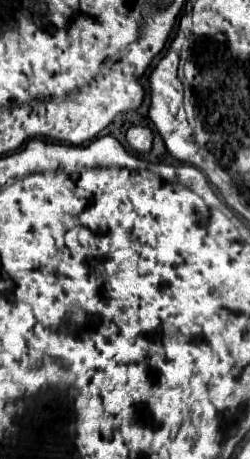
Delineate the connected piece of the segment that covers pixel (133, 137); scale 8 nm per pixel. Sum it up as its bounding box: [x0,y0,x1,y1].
[126,127,152,153]

